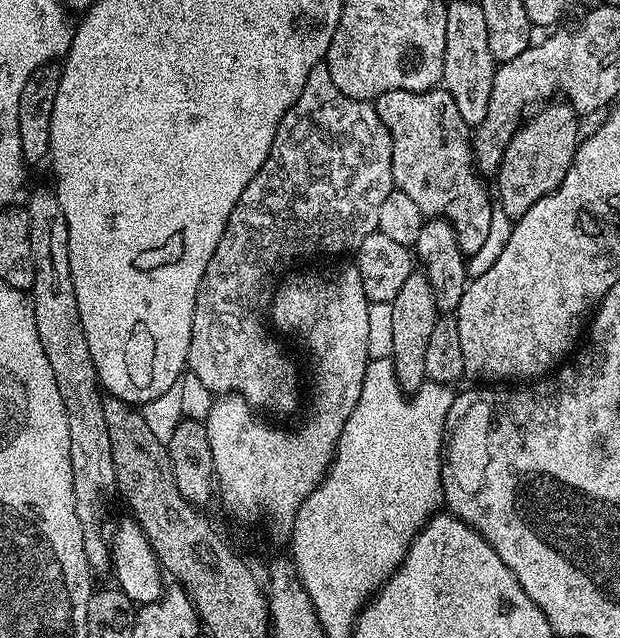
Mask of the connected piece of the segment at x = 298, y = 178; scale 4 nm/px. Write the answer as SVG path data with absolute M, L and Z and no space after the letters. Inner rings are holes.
M327 62L314 65L306 77L306 85L302 93L298 93L298 101L290 105L286 117L278 125L274 133L274 145L270 145L270 153L266 161L262 161L262 169L254 173L254 181L246 185L242 197L238 197L238 205L230 213L226 221L226 229L222 229L222 237L218 241L218 249L214 249L214 257L206 265L206 273L202 273L202 281L198 285L198 293L194 301L194 317L190 325L190 349L188 350L187 370L192 371L192 375L208 391L212 393L235 393L243 397L251 407L257 412L269 411L272 415L292 415L296 411L296 406L300 403L300 375L296 372L296 367L292 364L290 356L284 352L284 347L268 332L270 319L266 312L272 306L272 296L276 294L276 288L281 279L289 274L297 266L303 255L340 255L343 251L355 252L357 247L366 241L377 231L378 211L385 198L392 192L394 184L392 182L392 138L382 123L382 117L378 117L375 106L367 99L355 99L346 97L338 85L334 85L334 80L330 77L330 69Z

